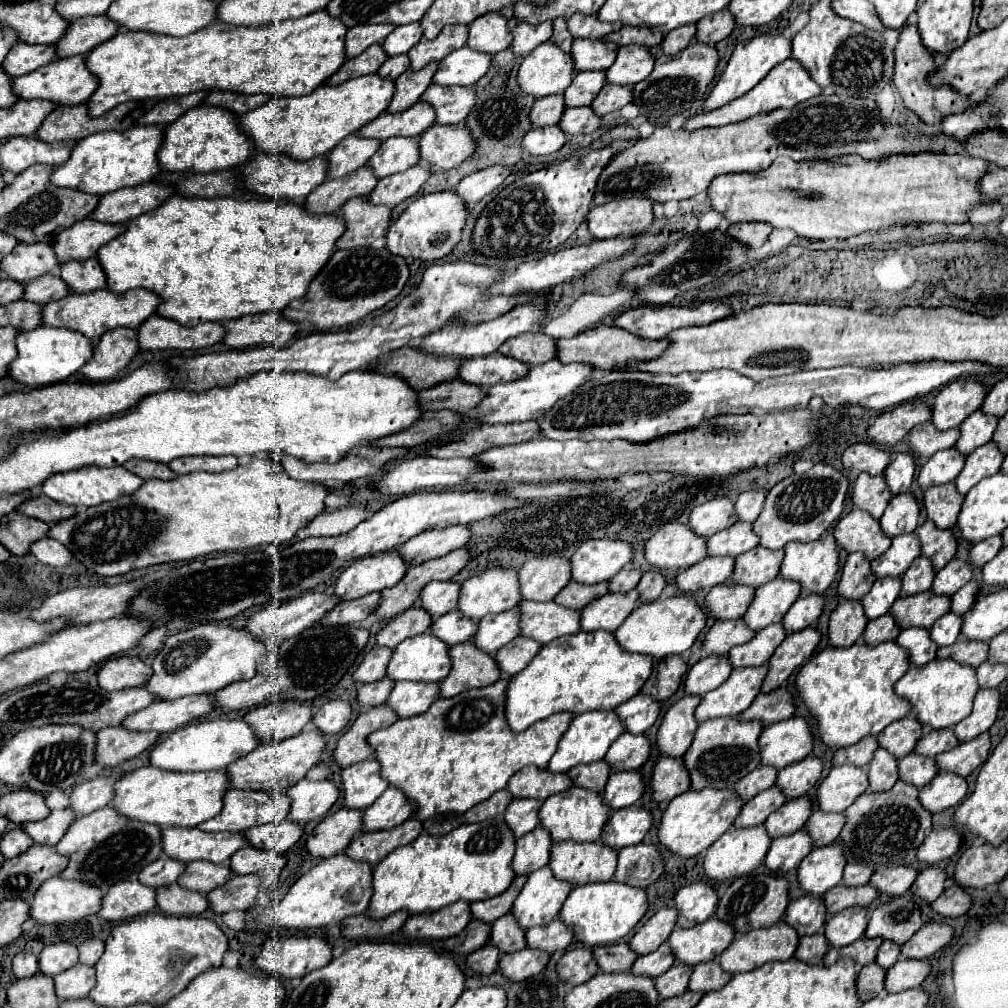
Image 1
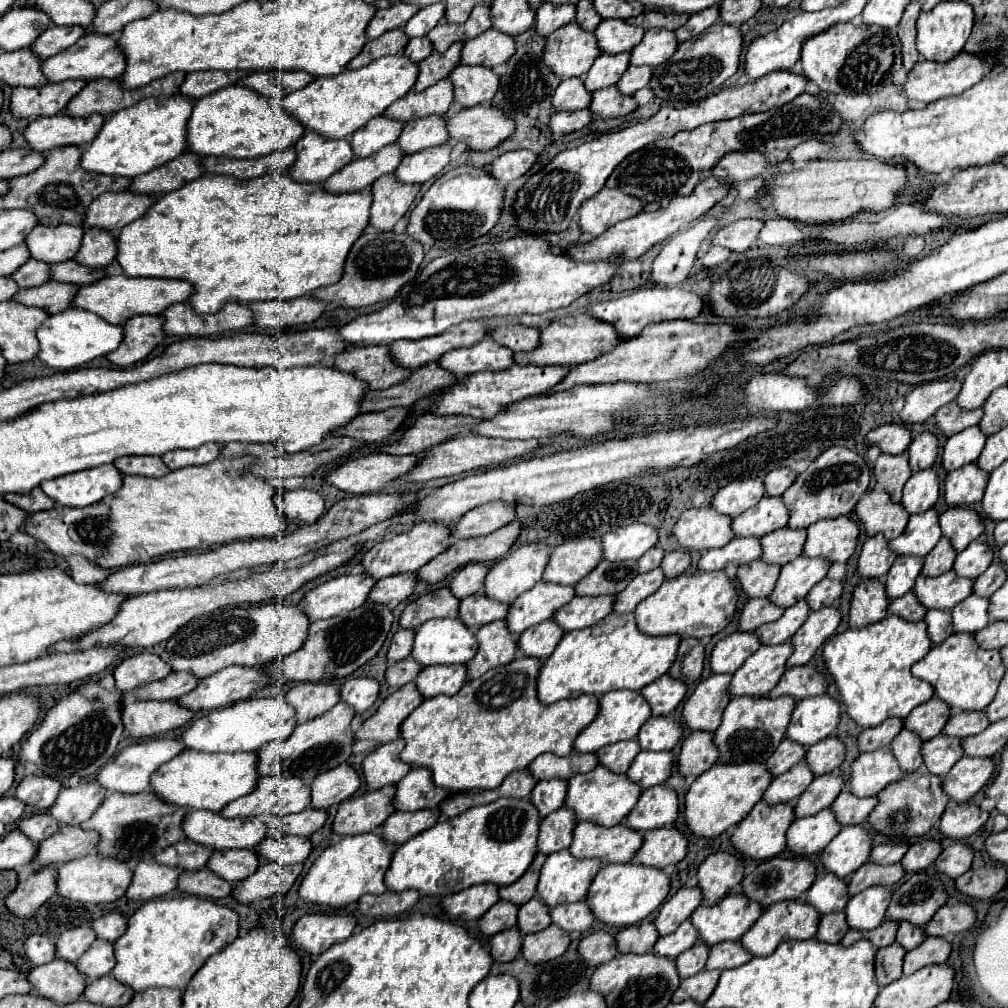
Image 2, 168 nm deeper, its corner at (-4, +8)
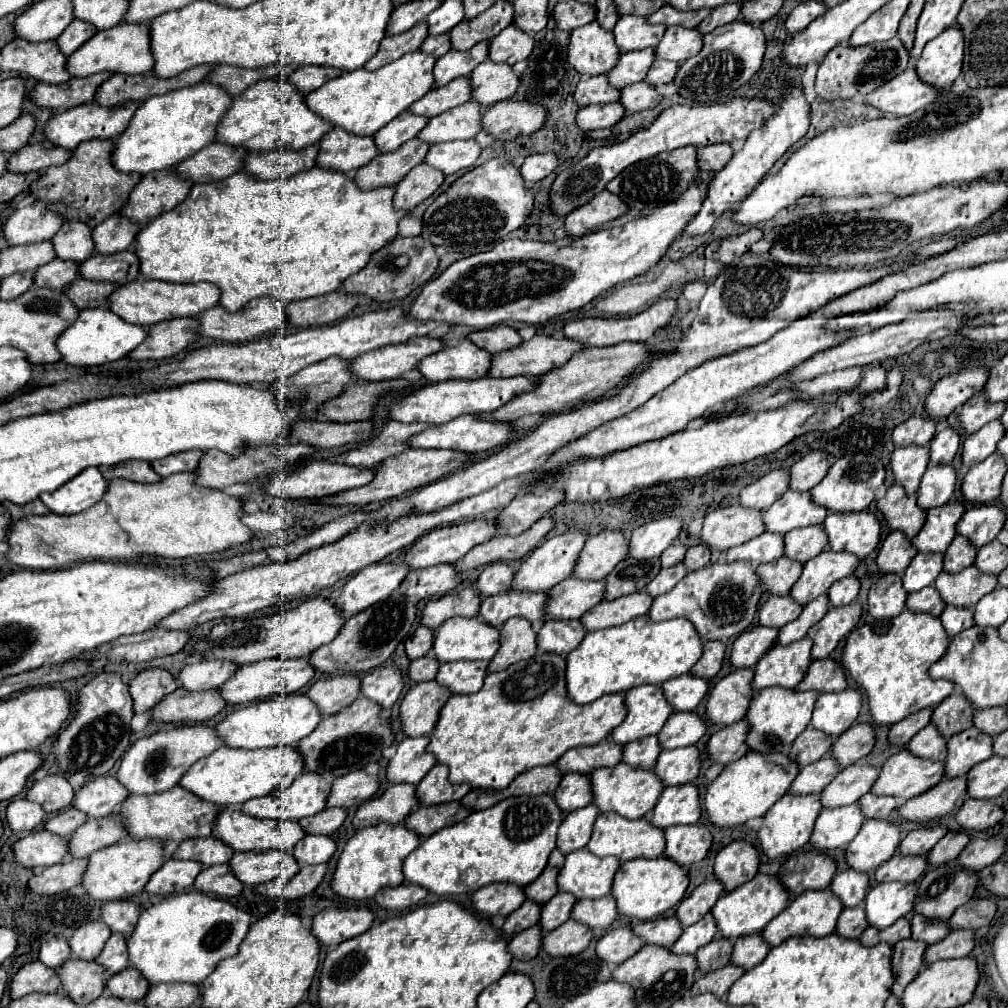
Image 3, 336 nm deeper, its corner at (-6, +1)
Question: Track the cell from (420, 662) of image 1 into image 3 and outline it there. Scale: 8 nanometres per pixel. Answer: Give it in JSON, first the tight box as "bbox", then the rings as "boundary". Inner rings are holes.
{"bbox":[433,618,499,662],"boundary":[[[449,618],[439,626],[433,638],[433,654],[443,662],[455,660],[491,660],[499,648],[499,630],[485,626],[481,618]]]}

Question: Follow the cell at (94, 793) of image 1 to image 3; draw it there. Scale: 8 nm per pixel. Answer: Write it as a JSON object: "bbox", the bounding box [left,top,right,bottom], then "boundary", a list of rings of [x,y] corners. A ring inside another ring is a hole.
{"bbox":[117,726,221,794],"boundary":[[[175,726],[171,730],[161,730],[159,734],[151,734],[139,738],[121,760],[121,768],[117,770],[117,780],[131,794],[159,794],[173,786],[177,786],[181,774],[199,758],[209,756],[213,750],[221,746],[217,734],[209,726]]]}

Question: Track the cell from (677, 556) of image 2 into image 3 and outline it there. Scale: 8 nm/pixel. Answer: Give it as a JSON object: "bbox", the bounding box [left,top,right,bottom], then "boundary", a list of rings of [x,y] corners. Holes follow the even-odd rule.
{"bbox":[683,544,711,572],"boundary":[[[703,544],[693,546],[693,548],[687,550],[683,566],[687,568],[687,572],[695,572],[695,570],[699,570],[699,568],[709,564],[709,556],[711,556],[711,552],[709,552],[707,546],[703,546]]]}

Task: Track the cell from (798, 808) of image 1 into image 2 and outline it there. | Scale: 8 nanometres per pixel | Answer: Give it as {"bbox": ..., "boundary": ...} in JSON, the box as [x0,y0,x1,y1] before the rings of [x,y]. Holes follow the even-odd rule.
{"bbox":[795,771,845,817],"boundary":[[[841,771],[827,773],[821,777],[815,777],[813,783],[805,789],[805,793],[797,799],[795,805],[795,817],[809,817],[819,813],[821,809],[831,807],[831,803],[837,799],[837,795],[845,789],[845,779],[841,777]]]}

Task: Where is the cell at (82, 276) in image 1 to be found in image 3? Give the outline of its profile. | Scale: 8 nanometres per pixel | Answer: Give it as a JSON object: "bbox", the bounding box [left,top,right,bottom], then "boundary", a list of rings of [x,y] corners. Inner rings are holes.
{"bbox":[93,214,139,254],"boundary":[[[115,214],[111,218],[107,218],[105,222],[101,222],[95,230],[93,230],[93,244],[95,244],[95,254],[117,254],[123,252],[127,248],[131,248],[135,244],[135,228],[139,230],[139,226],[131,226],[131,222],[123,222],[123,218],[115,218]]]}

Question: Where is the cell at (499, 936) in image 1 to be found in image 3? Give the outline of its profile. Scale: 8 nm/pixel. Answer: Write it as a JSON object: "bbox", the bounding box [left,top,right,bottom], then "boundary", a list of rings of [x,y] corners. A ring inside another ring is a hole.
{"bbox":[539,894,575,932],"boundary":[[[555,894],[547,904],[541,906],[541,918],[539,918],[539,928],[543,932],[551,932],[563,922],[569,920],[571,906],[575,904],[575,898],[571,894]]]}

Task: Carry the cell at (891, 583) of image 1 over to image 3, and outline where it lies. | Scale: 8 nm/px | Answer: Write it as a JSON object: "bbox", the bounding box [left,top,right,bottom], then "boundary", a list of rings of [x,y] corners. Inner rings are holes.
{"bbox":[903,552,943,594],"boundary":[[[931,552],[917,554],[903,572],[903,588],[911,594],[919,592],[925,586],[931,586],[941,568],[943,568],[943,554],[931,554]]]}

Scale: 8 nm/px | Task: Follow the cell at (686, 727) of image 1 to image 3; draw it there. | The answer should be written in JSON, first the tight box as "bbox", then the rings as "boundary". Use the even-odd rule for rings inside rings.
{"bbox":[705,668,751,726],"boundary":[[[751,668],[729,672],[709,692],[705,704],[705,718],[717,726],[731,726],[743,718],[747,700],[751,700]]]}

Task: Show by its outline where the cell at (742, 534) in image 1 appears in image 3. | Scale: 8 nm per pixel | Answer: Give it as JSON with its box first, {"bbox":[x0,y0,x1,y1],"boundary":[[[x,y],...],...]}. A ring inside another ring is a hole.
{"bbox":[763,490,827,534],"boundary":[[[789,490],[763,512],[763,524],[765,532],[787,534],[793,528],[821,524],[825,516],[827,512],[823,506],[815,506],[809,498],[809,492],[799,494]]]}

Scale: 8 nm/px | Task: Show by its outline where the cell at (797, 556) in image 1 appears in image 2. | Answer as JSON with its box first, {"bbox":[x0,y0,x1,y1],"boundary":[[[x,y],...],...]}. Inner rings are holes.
{"bbox":[803,517,859,563],"boundary":[[[851,517],[821,519],[807,529],[803,555],[827,557],[833,563],[845,563],[857,547],[859,525]]]}

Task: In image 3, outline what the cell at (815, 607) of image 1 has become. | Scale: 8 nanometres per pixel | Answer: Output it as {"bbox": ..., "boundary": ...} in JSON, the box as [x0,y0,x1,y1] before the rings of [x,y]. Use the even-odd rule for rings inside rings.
{"bbox":[827,576,859,608],"boundary":[[[855,576],[841,578],[841,580],[837,580],[837,582],[829,588],[829,592],[827,592],[829,604],[835,606],[835,608],[845,606],[845,604],[851,604],[851,602],[855,600],[857,592],[859,592],[859,580],[857,580]]]}

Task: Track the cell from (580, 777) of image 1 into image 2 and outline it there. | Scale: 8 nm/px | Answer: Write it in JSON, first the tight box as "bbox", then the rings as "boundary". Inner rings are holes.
{"bbox":[597,739,641,773],"boundary":[[[631,739],[631,741],[621,741],[621,743],[613,743],[609,747],[603,747],[597,751],[597,755],[601,759],[601,765],[605,765],[607,769],[611,769],[615,773],[627,773],[627,769],[631,767],[631,763],[639,751],[641,751],[641,747],[637,745],[635,739]]]}

